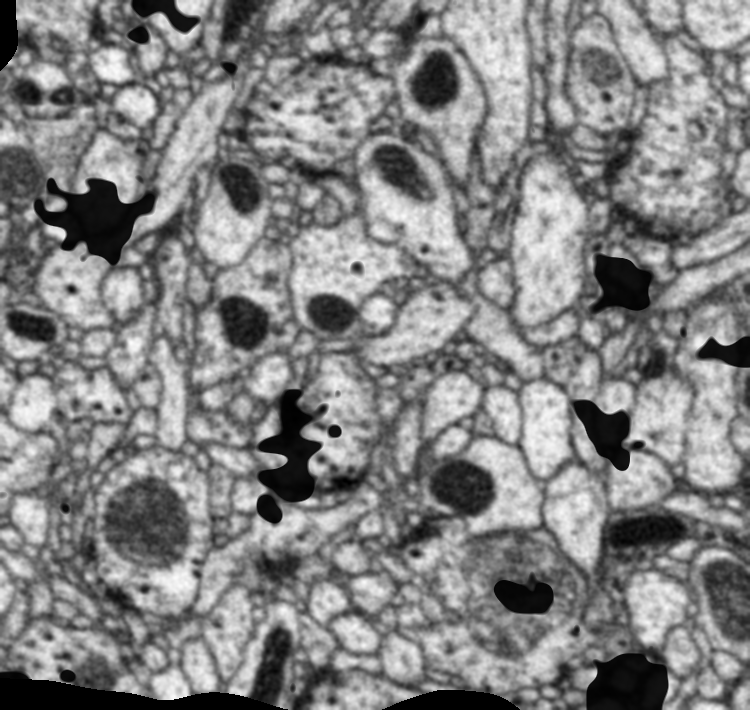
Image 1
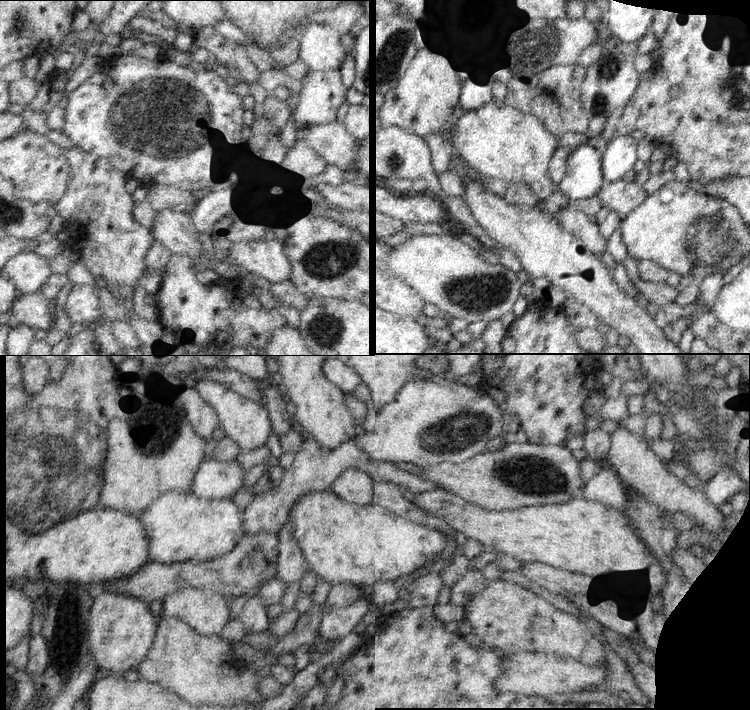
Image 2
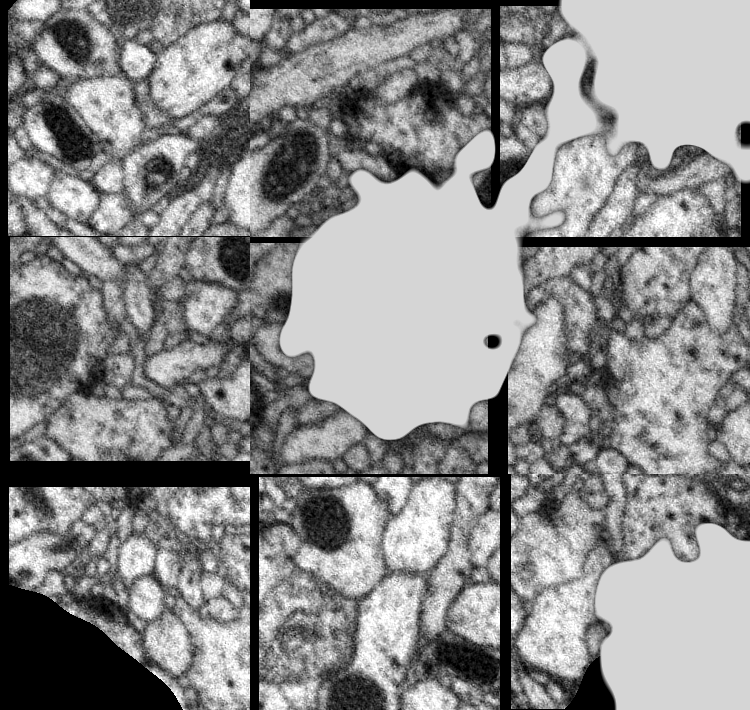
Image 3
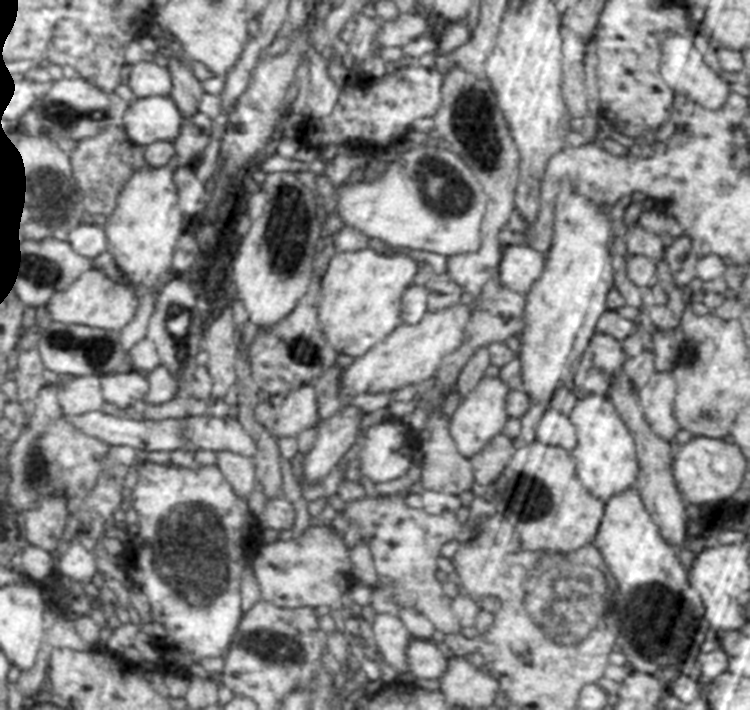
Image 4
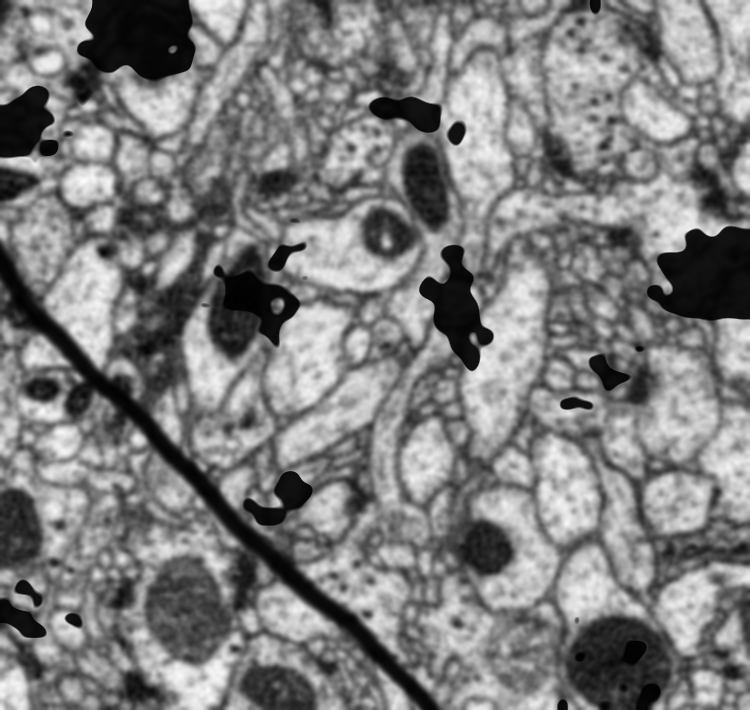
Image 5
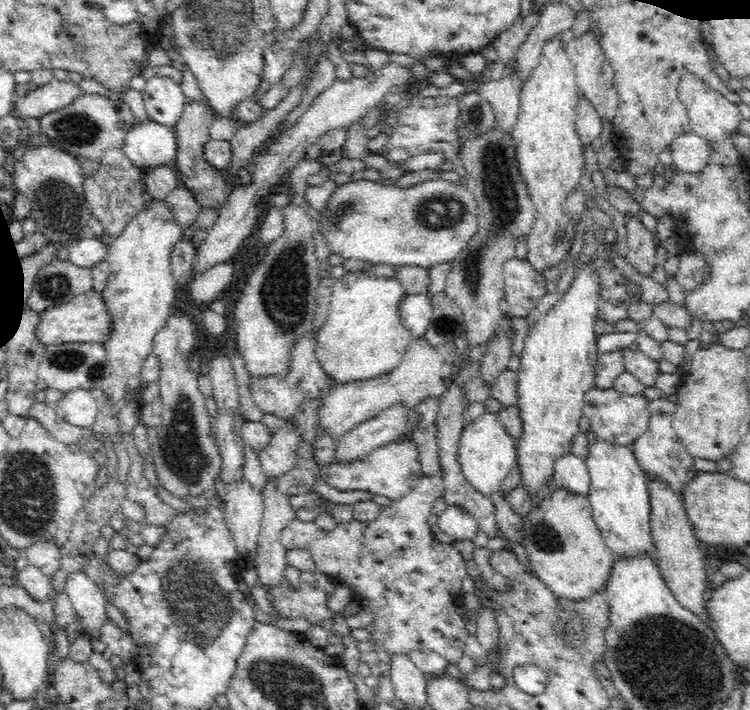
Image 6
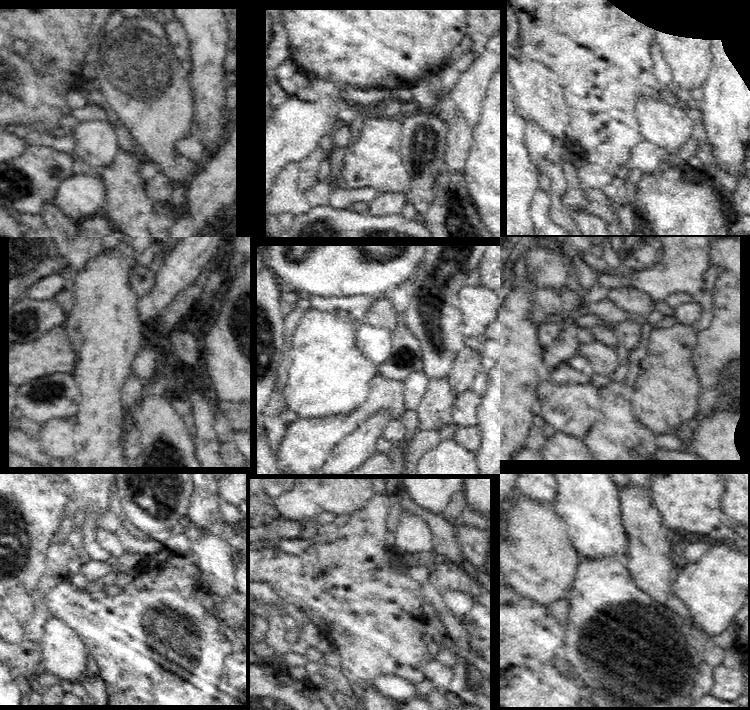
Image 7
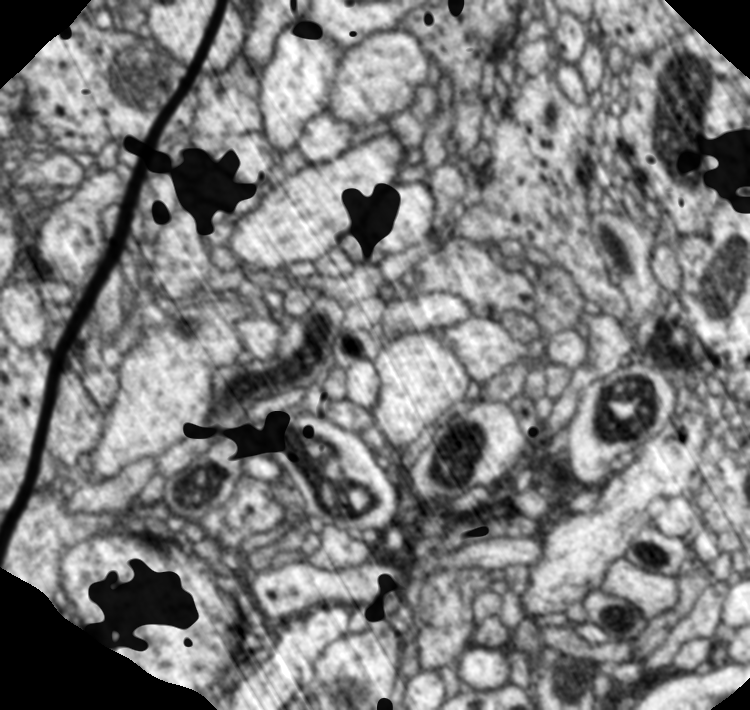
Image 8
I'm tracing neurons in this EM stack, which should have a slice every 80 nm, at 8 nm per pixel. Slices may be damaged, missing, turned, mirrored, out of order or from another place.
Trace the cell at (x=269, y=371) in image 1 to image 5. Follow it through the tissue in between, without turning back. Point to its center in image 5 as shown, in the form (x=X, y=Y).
(x=233, y=488)

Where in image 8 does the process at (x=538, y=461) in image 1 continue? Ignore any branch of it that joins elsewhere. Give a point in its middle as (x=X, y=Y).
(x=290, y=91)

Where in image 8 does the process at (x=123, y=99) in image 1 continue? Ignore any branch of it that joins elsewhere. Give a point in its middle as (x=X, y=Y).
(x=480, y=668)

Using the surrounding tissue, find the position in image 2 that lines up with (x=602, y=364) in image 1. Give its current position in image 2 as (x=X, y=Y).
(x=246, y=604)

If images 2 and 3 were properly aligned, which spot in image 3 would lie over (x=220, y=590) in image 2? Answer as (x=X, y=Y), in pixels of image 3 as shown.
(x=485, y=512)

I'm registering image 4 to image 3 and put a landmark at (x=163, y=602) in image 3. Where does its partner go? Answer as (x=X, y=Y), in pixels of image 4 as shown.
(x=434, y=647)

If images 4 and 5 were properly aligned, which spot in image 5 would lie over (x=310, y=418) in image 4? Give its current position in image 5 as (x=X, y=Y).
(x=256, y=486)

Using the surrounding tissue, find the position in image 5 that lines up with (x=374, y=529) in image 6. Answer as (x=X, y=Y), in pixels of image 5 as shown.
(x=320, y=568)

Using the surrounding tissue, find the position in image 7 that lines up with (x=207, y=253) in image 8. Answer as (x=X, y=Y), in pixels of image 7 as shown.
(x=535, y=310)

